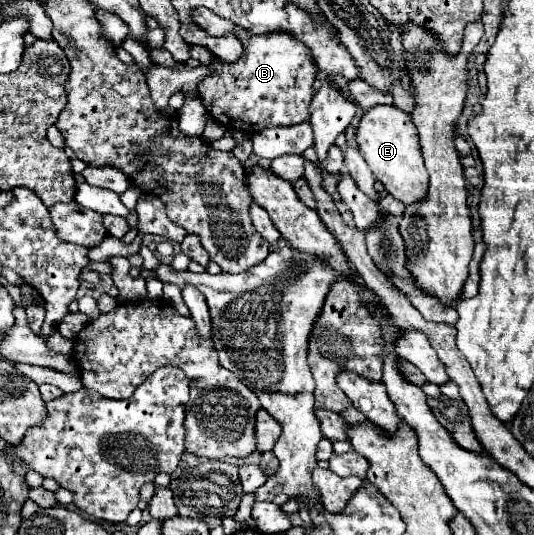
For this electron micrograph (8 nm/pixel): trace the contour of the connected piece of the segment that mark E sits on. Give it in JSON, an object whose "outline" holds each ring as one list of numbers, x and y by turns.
{"outline":[[377,105,367,109,359,121,355,131,355,139,363,159,373,171,375,179,383,183,385,191,403,203,425,199,429,175,423,165,423,157,419,151,419,137,411,117,395,105]]}

